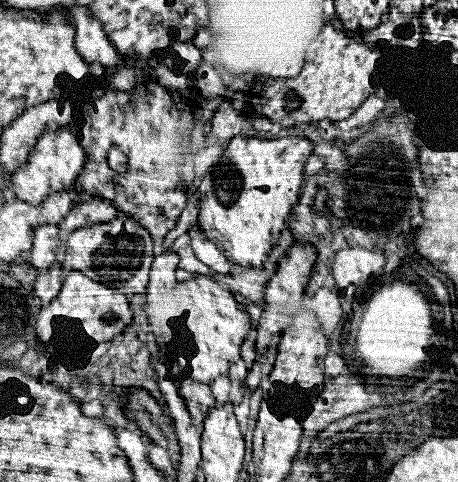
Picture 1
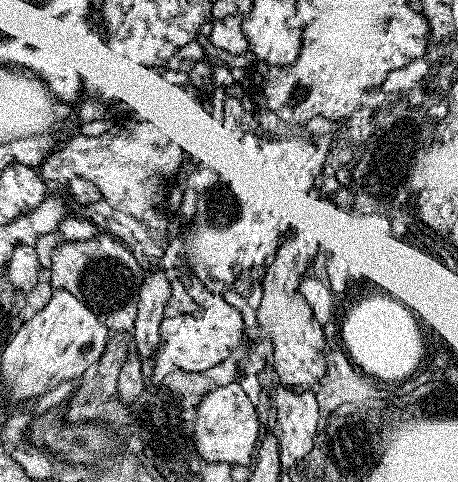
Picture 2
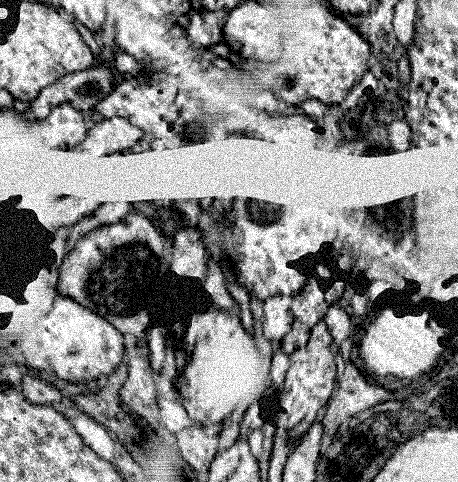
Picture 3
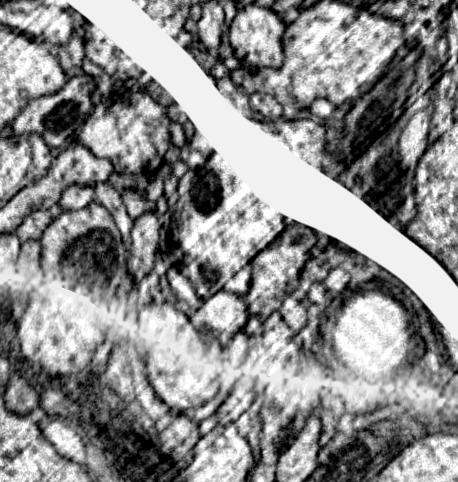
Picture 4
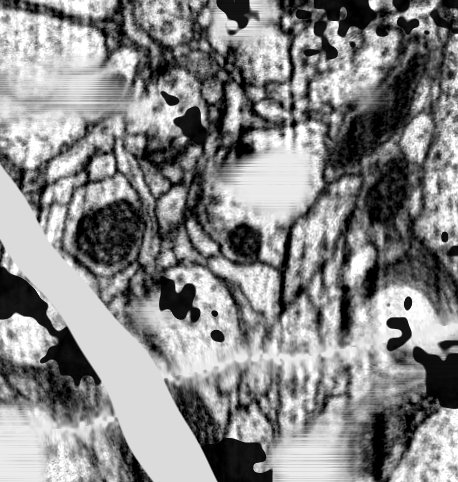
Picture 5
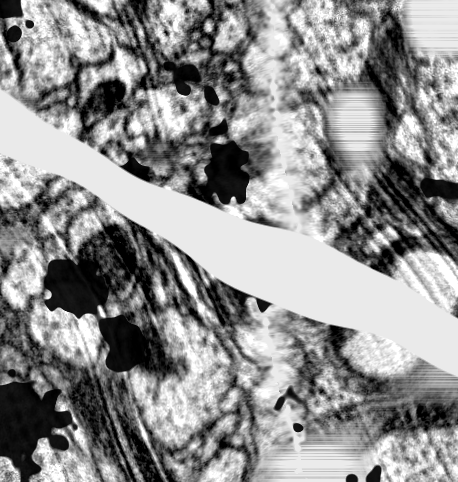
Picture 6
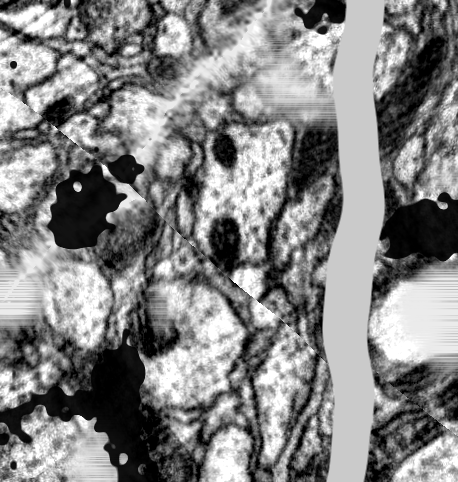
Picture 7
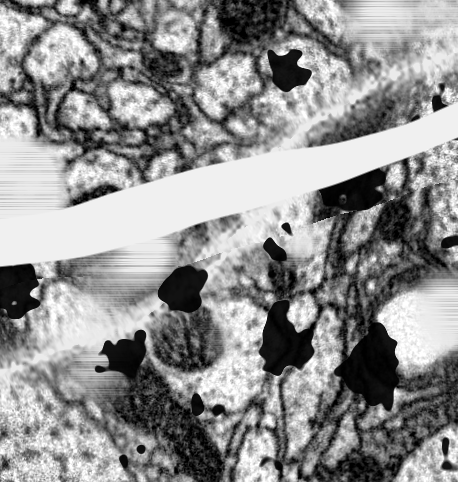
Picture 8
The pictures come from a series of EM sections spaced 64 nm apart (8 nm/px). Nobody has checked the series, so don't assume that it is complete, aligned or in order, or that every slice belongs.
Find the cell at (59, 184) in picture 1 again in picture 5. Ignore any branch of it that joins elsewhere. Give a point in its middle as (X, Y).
(37, 135)

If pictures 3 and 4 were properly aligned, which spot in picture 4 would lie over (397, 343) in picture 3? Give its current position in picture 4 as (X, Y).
(365, 336)

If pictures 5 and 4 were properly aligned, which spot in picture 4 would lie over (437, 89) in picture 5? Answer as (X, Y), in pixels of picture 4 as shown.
(436, 87)

